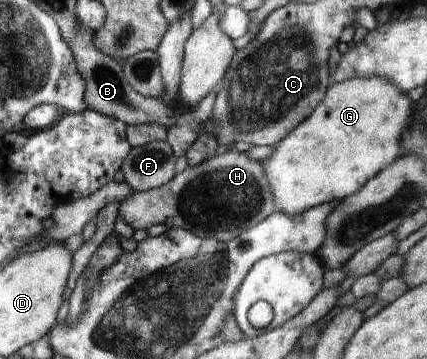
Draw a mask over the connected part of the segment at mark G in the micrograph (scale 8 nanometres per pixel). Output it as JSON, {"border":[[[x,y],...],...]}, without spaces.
{"border":[[[385,77],[351,78],[331,84],[318,108],[290,136],[279,141],[275,151],[263,160],[273,190],[277,212],[299,215],[307,209],[345,199],[361,191],[367,181],[405,154],[405,123],[409,121],[411,101],[393,81]]]}

